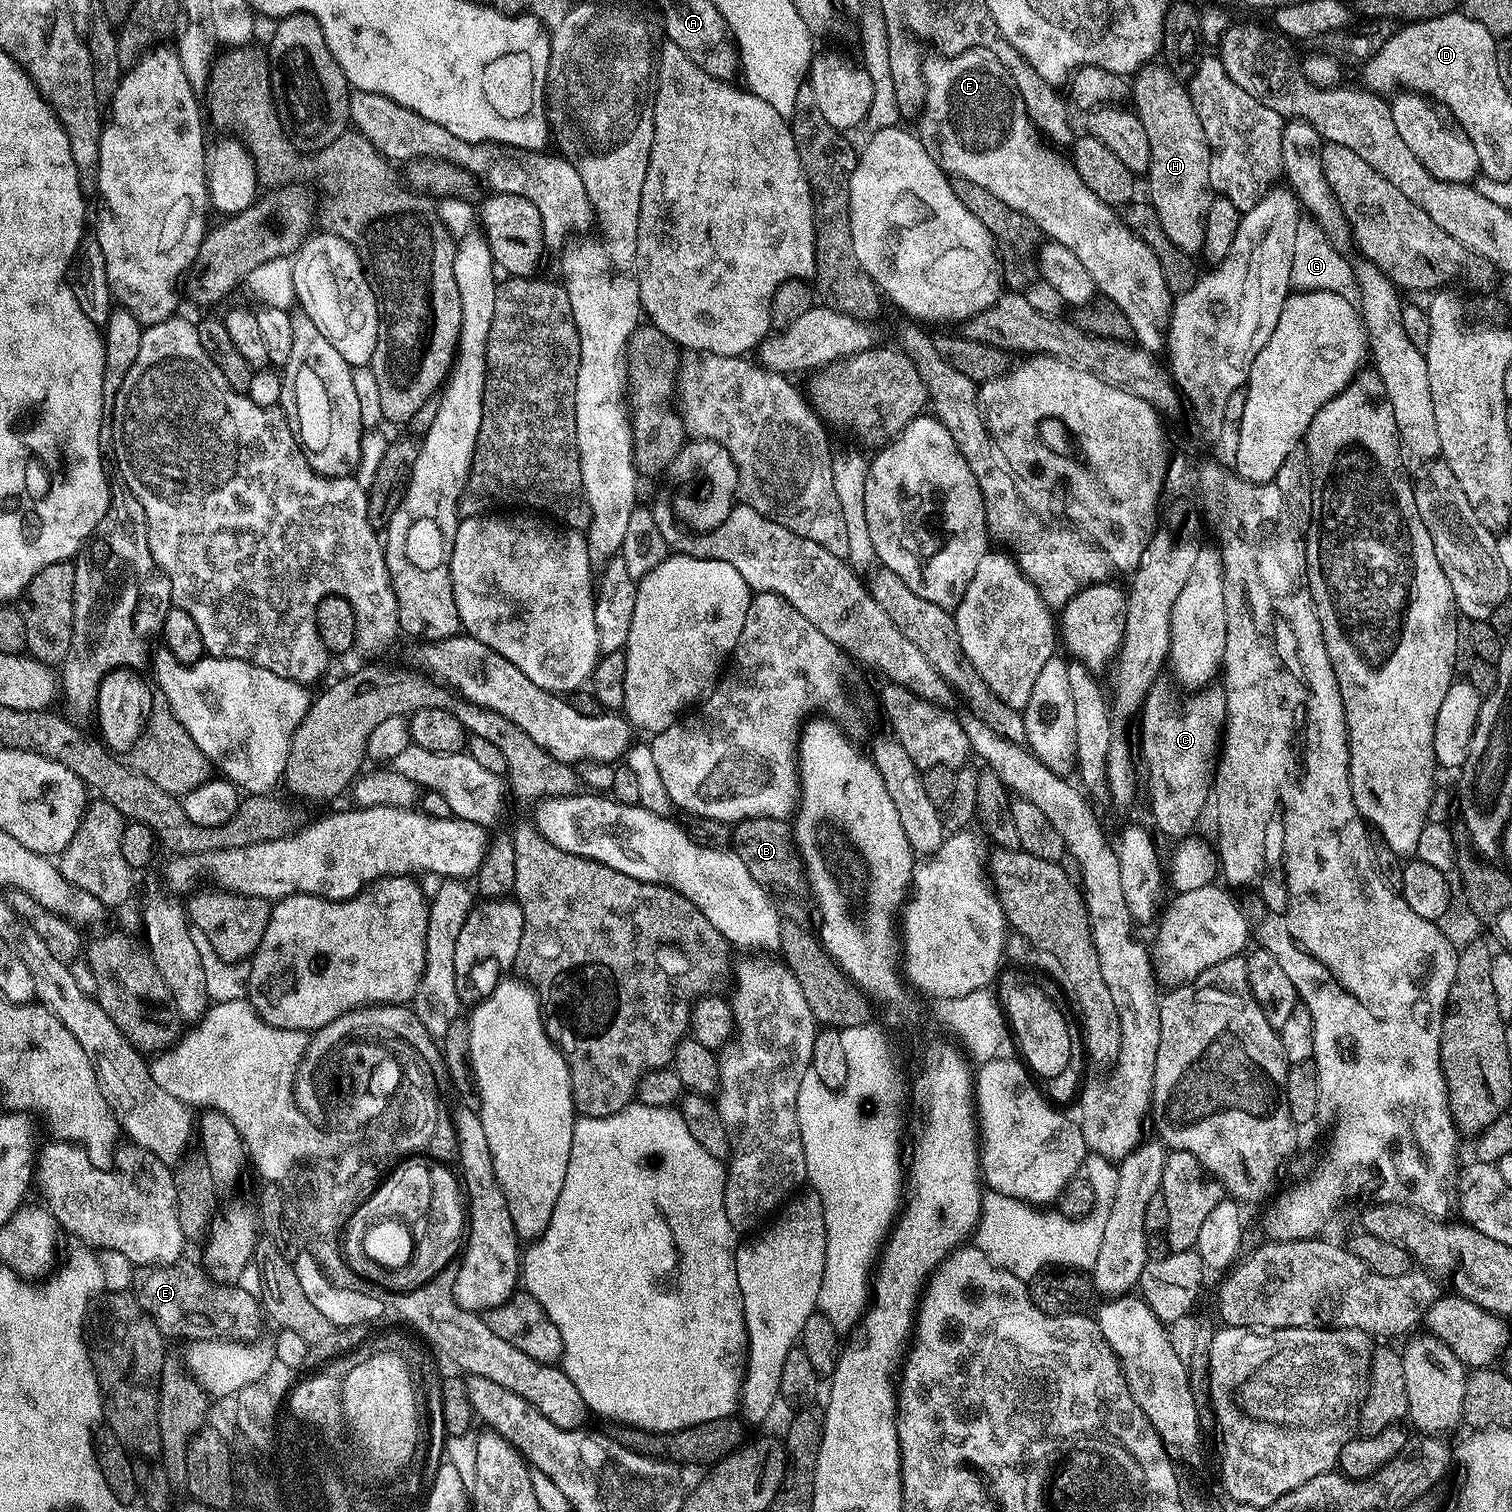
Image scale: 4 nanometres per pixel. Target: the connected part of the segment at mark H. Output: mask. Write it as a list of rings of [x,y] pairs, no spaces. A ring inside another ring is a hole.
[[[1149,62],[1131,77],[1130,104],[1146,129],[1146,138],[1150,138],[1150,164],[1146,173],[1147,199],[1158,214],[1158,222],[1162,222],[1162,230],[1166,230],[1166,238],[1170,238],[1170,242],[1174,242],[1178,250],[1189,254],[1199,253],[1204,247],[1204,219],[1210,203],[1208,183],[1212,152],[1208,148],[1202,122],[1198,122],[1198,114],[1194,110],[1194,102],[1185,81],[1179,80],[1163,63]]]

